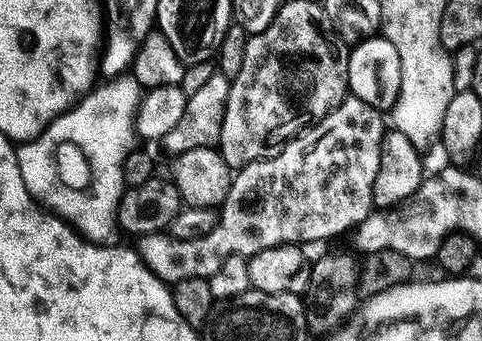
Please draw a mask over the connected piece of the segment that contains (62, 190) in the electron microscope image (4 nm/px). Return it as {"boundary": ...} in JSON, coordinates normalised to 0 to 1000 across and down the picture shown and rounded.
{"boundary":[[[253,220],[234,235],[216,261],[197,258],[147,308],[135,331],[106,355],[79,402],[64,413],[48,413],[35,428],[41,525],[50,525],[50,548],[81,601],[98,610],[129,639],[147,672],[160,677],[183,707],[220,713],[241,683],[245,598],[263,551],[253,493],[259,466],[274,440],[270,422],[270,375],[274,367],[274,308],[270,320],[268,223]]]}

